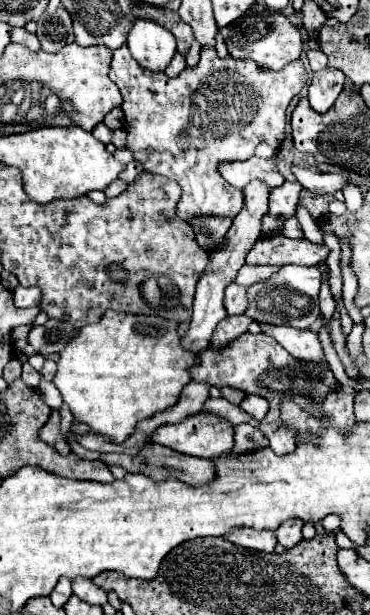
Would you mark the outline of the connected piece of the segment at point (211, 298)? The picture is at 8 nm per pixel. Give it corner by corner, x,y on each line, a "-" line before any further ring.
252,181
242,189
242,193
244,193
244,207
234,217
234,223
230,227
230,235
226,237
226,243
218,251
214,251
214,255
210,255
210,263
196,285
196,299
194,299
194,313
192,313
190,329
188,329
186,337
182,339
182,347
186,347
188,351
200,353
210,347
210,339
212,339
216,325
226,317
226,309
222,303
224,289
226,289
226,285
230,285
234,281
238,269
244,265
246,253
250,251
250,247
254,247
254,243
258,241
258,237
262,233
262,219
268,215
270,187
264,181

